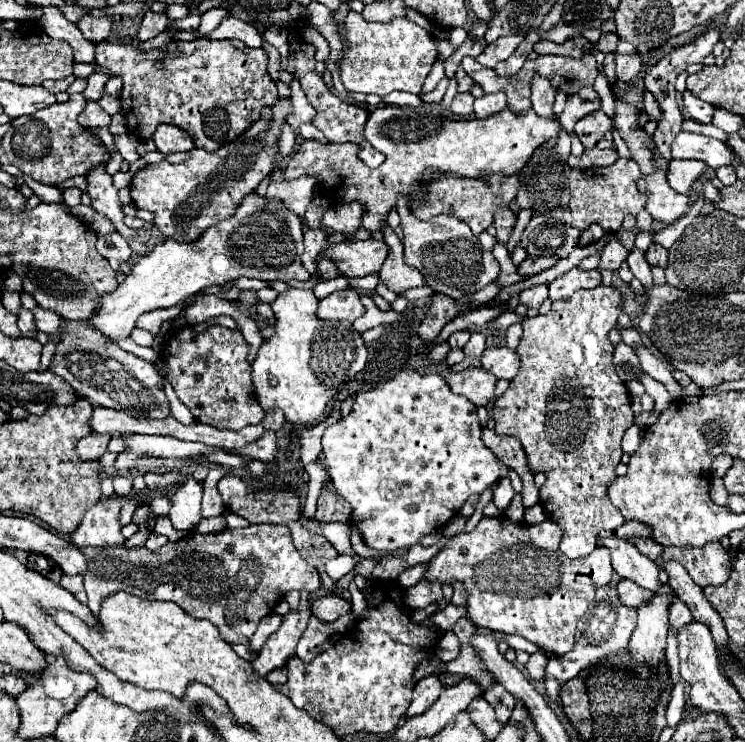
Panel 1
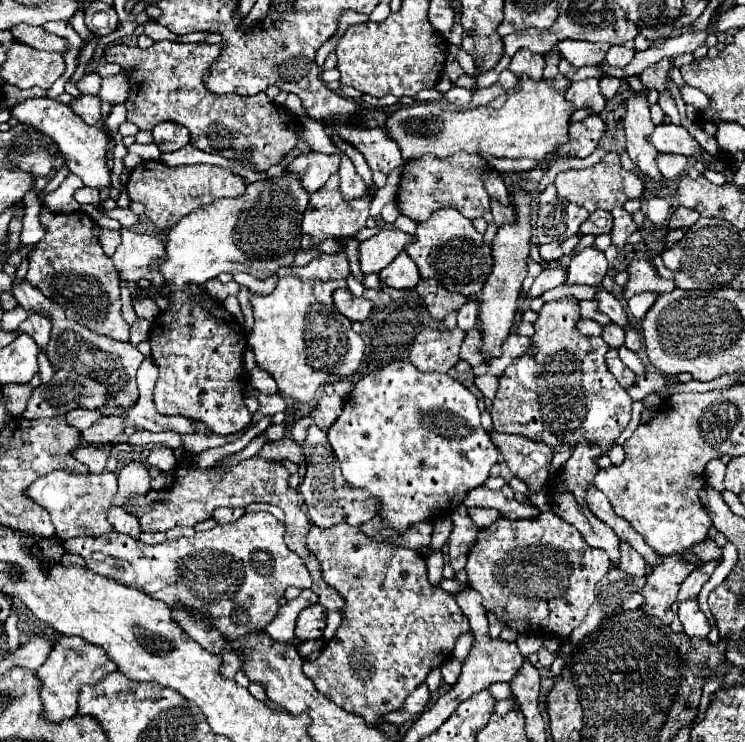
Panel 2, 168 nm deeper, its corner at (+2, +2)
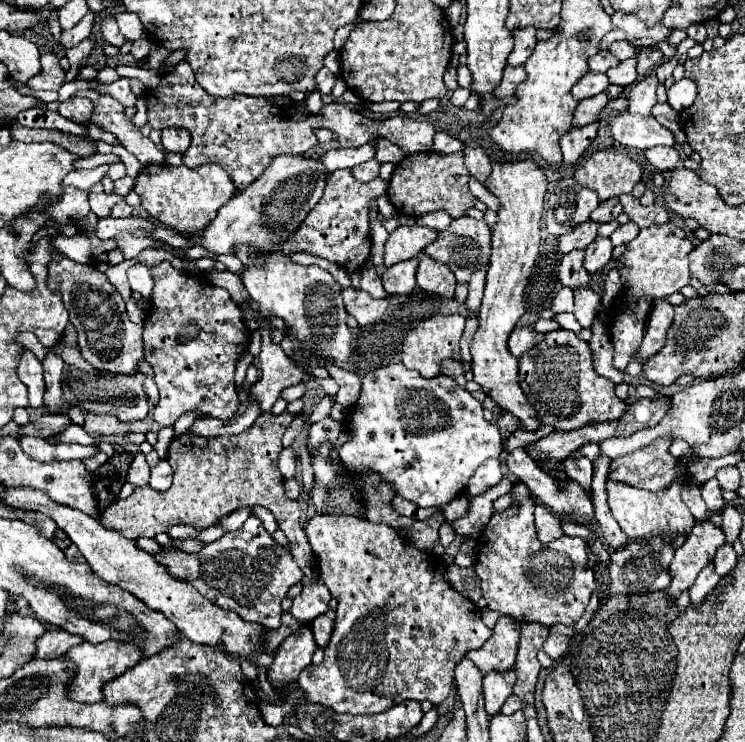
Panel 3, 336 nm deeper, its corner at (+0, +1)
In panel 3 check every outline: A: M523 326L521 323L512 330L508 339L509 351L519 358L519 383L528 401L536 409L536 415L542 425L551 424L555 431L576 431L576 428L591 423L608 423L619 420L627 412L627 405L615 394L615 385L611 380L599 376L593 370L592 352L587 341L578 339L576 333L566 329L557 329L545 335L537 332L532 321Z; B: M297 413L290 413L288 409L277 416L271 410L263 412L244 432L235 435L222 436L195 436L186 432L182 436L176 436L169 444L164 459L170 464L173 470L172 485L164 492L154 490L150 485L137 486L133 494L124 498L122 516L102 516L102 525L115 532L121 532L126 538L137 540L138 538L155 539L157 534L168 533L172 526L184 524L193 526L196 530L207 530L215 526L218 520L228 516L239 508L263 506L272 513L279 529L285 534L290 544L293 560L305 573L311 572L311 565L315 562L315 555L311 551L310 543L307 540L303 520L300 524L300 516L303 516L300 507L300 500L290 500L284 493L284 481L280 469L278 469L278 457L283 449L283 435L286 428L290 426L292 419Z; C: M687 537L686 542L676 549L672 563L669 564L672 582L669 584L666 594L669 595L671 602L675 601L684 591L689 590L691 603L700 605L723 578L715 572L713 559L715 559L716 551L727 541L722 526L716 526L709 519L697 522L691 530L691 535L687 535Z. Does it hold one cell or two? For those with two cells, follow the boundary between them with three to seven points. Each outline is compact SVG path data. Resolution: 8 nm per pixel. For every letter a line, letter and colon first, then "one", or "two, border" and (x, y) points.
A: two, border (545, 335), (532, 348), (519, 359)
B: one
C: two, border (712, 561), (696, 575), (689, 589)

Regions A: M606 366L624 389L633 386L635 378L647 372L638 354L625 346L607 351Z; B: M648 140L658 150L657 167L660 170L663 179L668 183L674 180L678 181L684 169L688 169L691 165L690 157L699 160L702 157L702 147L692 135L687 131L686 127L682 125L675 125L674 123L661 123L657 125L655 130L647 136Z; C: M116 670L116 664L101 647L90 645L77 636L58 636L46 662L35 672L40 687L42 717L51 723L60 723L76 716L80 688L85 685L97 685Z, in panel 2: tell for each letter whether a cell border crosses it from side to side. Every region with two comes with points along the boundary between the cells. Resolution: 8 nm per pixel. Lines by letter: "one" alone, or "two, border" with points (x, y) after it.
A: two, border (617, 349), (618, 357), (636, 376)
B: two, border (659, 153), (677, 153), (685, 155), (689, 159)
C: one

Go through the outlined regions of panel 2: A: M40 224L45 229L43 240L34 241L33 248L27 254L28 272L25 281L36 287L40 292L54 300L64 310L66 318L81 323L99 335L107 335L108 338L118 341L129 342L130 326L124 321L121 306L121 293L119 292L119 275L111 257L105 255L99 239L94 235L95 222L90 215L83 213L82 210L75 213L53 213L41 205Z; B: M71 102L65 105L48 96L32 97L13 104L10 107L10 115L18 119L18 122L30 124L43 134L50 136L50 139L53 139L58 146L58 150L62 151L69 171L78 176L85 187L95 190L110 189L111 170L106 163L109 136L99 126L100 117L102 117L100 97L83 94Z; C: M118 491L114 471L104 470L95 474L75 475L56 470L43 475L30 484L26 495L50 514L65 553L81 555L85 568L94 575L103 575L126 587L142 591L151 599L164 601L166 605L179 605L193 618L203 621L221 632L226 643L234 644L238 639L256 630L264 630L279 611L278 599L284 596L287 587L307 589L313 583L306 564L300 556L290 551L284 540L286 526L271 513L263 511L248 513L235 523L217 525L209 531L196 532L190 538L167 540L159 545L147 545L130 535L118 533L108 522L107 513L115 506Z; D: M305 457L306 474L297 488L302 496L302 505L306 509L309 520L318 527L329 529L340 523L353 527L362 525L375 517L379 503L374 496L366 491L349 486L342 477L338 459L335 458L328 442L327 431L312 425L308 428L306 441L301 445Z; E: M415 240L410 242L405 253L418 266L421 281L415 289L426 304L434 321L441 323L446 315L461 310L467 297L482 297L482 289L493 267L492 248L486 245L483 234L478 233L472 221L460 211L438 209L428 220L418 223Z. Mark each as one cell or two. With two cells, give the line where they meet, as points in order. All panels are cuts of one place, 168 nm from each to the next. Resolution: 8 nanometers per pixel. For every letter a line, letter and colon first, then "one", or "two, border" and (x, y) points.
A: one
B: two, border (69, 104), (70, 109), (83, 122), (98, 125)
C: two, border (113, 530), (98, 536), (78, 536), (61, 542)
D: one
E: two, border (421, 279), (435, 278), (450, 292), (460, 292), (466, 298)

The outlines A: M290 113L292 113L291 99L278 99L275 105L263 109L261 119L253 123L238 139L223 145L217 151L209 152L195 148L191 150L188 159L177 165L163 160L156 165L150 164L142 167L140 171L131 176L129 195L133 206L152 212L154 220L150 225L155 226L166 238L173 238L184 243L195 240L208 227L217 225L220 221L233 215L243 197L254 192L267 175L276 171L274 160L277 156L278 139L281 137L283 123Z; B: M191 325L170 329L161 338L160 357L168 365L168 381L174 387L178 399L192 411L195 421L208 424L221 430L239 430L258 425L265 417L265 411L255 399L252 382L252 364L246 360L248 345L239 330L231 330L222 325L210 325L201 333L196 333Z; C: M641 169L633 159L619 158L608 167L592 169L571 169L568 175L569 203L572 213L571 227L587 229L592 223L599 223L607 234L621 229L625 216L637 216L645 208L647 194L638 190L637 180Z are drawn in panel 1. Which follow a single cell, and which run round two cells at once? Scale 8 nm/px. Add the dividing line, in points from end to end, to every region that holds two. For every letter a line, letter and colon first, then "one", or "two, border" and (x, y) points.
A: one
B: one
C: one

